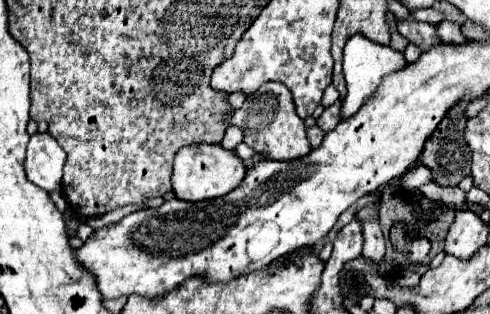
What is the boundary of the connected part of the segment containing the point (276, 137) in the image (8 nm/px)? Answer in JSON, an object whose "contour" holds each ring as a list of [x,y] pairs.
{"contour":[[[266,83],[256,91],[256,95],[248,97],[240,109],[234,109],[228,115],[228,125],[242,129],[242,141],[252,147],[256,153],[274,161],[292,161],[308,155],[312,151],[306,139],[306,125],[296,115],[290,91],[280,83]]]}

